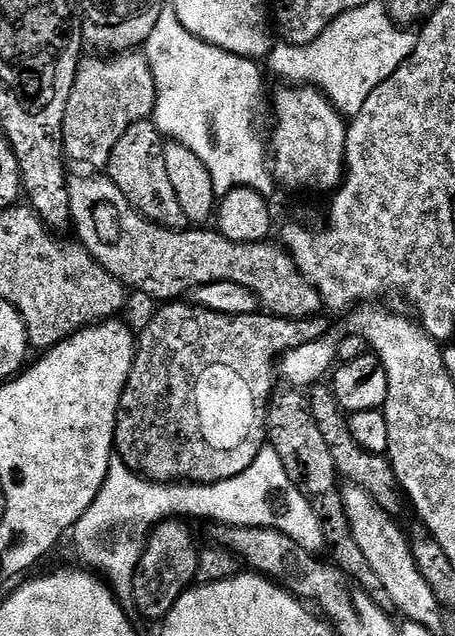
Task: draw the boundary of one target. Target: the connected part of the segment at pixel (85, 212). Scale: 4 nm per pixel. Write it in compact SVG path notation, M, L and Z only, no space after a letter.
M87 175L91 177L79 177L72 180L69 184L69 207L71 208L71 224L73 226L74 236L77 238L80 245L84 245L89 251L89 255L101 267L105 267L105 271L109 271L109 275L113 275L116 281L123 282L128 290L140 289L147 297L156 297L156 302L171 303L182 295L190 294L191 290L199 288L205 284L211 283L237 283L241 287L245 287L254 295L258 304L262 306L266 312L276 317L289 317L292 319L306 319L316 316L324 308L323 300L318 291L311 286L306 275L295 266L295 261L287 252L286 248L280 247L278 244L269 245L266 240L257 242L231 242L229 239L222 236L222 234L210 227L188 227L186 229L166 229L164 225L153 223L149 219L145 219L142 215L134 209L129 203L129 199L125 199L125 195L117 187L117 183L113 183L111 178L106 175Z

